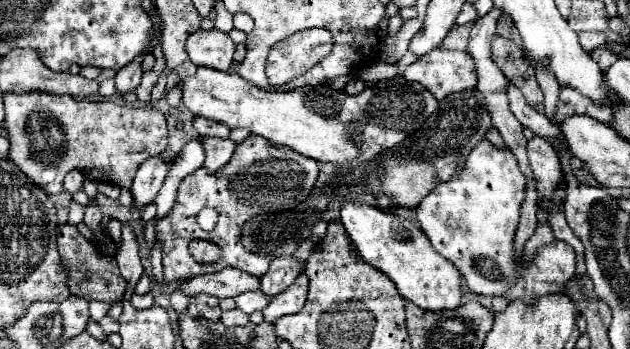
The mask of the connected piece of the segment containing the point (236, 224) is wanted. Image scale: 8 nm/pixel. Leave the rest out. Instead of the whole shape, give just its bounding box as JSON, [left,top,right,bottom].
[157,135,319,281]

